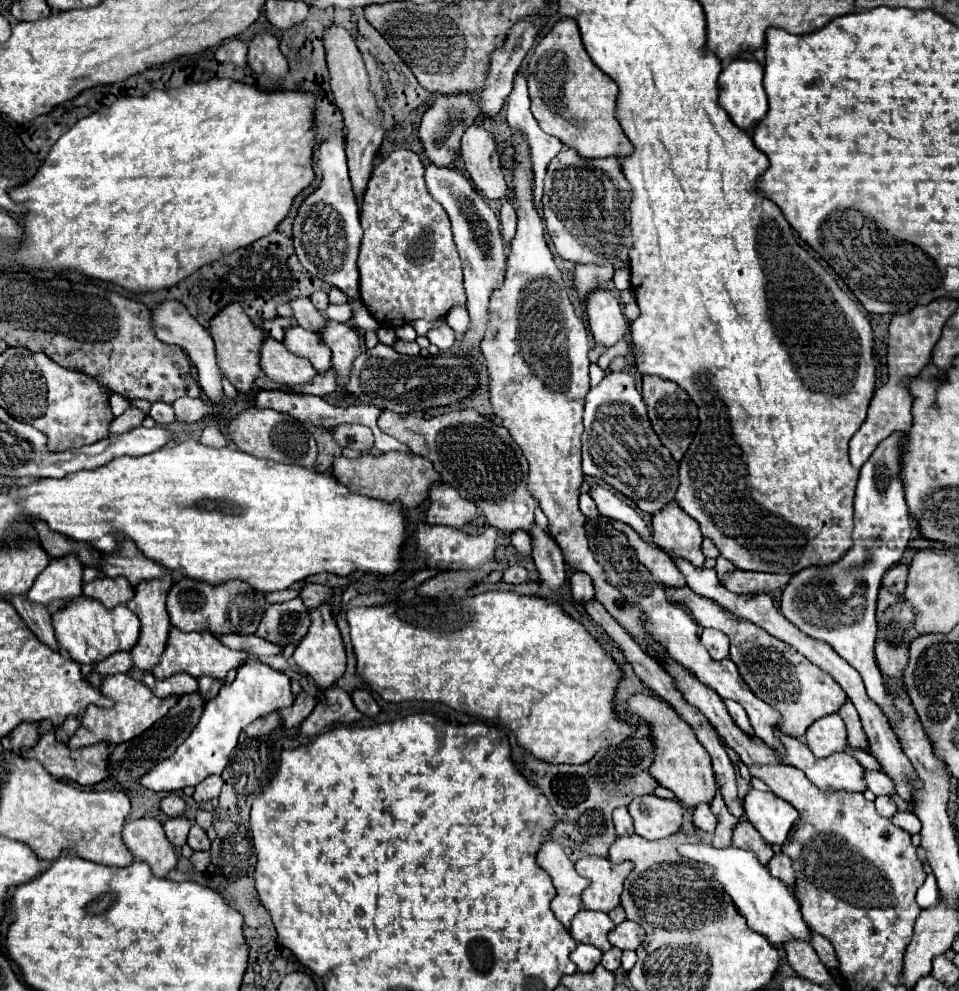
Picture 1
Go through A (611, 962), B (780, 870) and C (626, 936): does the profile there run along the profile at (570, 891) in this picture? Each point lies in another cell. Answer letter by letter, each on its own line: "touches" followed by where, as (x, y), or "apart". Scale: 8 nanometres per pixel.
A: apart
B: apart
C: apart

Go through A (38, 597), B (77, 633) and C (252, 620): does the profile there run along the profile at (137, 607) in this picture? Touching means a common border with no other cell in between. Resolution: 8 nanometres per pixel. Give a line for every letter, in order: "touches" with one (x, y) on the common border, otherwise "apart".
A: apart
B: touches (139, 623)
C: touches (166, 607)

